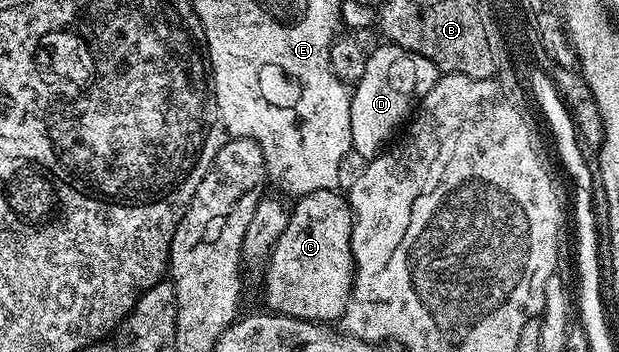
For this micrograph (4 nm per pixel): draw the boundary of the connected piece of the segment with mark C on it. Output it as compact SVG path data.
M338 189L334 190L318 190L312 194L302 195L298 199L299 202L290 211L287 223L285 224L285 232L281 232L281 236L277 240L277 244L271 248L271 257L266 259L265 267L267 271L263 274L263 298L267 301L266 309L276 314L284 314L290 318L300 318L301 320L309 320L310 322L318 322L320 324L335 324L342 319L343 313L347 311L347 300L351 292L351 283L355 281L355 261L351 258L351 224L353 215L351 212L351 203L346 197L339 195Z

